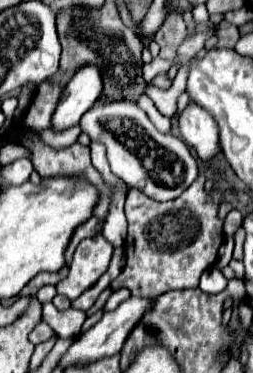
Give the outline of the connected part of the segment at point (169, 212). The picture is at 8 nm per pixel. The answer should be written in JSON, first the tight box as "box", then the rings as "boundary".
{"box":[110,176,224,298],"boundary":[[[204,176],[190,188],[186,188],[178,198],[170,202],[156,202],[132,188],[126,198],[126,266],[122,274],[110,282],[114,290],[130,288],[132,296],[156,298],[162,292],[176,288],[198,288],[198,280],[204,270],[212,268],[218,258],[218,248],[224,242],[222,220],[218,218],[218,204],[222,202],[220,192],[208,196],[204,192]]]}

